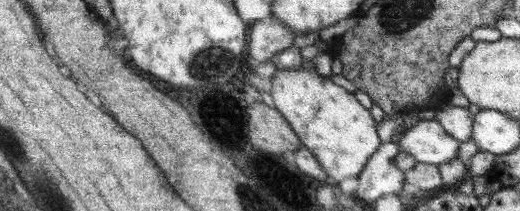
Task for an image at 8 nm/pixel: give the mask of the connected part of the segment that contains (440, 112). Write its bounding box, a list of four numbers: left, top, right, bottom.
[433,105,471,142]

